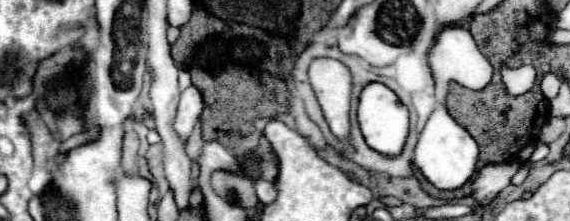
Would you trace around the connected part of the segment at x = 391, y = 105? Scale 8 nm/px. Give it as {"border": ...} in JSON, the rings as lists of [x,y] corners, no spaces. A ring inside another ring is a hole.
{"border":[[[373,82],[363,88],[361,98],[359,98],[359,110],[357,110],[357,120],[361,126],[361,132],[365,136],[365,142],[377,150],[379,154],[387,158],[397,158],[405,146],[407,132],[409,132],[409,112],[397,98],[393,90],[389,90],[385,84]]]}

